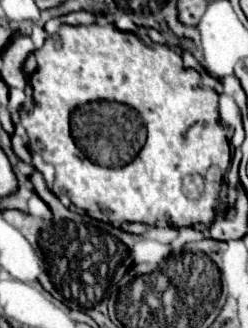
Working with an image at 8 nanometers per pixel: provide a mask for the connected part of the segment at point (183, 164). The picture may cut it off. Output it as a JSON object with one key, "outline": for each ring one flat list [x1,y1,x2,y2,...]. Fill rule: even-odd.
{"outline":[[61,25,61,29,51,35,43,49,35,51,37,57,37,71,31,75,35,81,33,99,35,105,30,112,20,112,20,122,29,133,29,139,35,141,37,149,47,163,55,165,57,175,52,191,59,197,62,194,69,195,71,203,79,209,95,211,95,205,101,213,105,213,113,225,125,223,167,223,171,227,191,227,191,225,211,225,213,215,211,209,217,209,217,199,211,201,201,197,197,201,189,201,181,191,181,181,189,173,201,173,205,175,211,165,217,165,223,173,229,169,231,163,231,147,225,135,225,129,221,127,219,109,211,109,211,99,201,97,197,99,197,89,203,85,203,77,195,69,187,69,183,65,181,55,177,55,167,45,147,45,141,41,135,33,119,31,115,25],[91,101,119,101,125,105,131,105,145,121,147,125,147,143,139,151,139,157,131,161,131,165,125,165,123,169,103,169,101,165,95,165,79,153,79,147,75,141,71,141,71,129,69,119,75,107,91,103]]}

